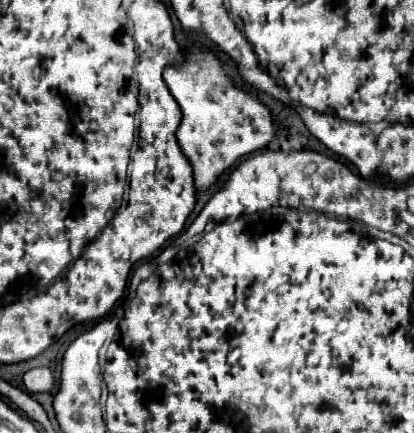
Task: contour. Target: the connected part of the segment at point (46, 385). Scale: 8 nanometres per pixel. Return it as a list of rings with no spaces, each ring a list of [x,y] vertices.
[[[38,367],[38,369],[30,369],[24,373],[24,385],[30,393],[42,393],[42,391],[50,391],[54,385],[54,375],[48,367]]]

